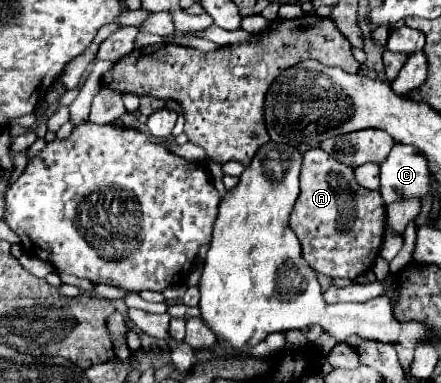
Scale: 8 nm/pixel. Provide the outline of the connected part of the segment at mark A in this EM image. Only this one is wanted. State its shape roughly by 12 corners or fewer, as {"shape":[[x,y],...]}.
{"shape":[[319,147],[291,229],[315,273],[355,279],[379,257],[381,193]]}

